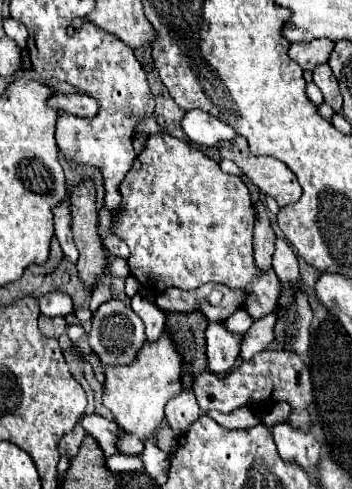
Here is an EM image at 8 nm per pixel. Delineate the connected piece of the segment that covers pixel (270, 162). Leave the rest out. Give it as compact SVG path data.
M236 136L234 140L226 140L218 144L220 156L232 160L246 178L260 188L262 194L272 196L280 208L294 204L300 200L300 184L290 168L286 168L280 160L270 156L254 156L246 140Z

